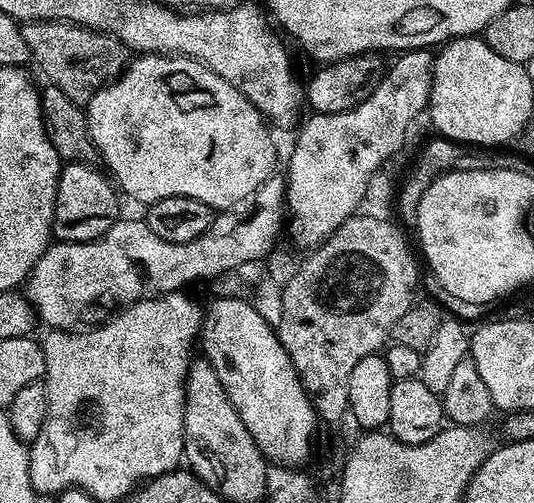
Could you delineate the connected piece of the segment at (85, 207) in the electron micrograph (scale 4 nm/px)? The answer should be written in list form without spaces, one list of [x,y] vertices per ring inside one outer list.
[[[67,163],[62,166],[59,186],[53,198],[55,202],[53,233],[60,242],[95,241],[98,237],[105,236],[109,227],[113,227],[121,217],[120,194],[116,186],[106,176],[103,178],[93,166],[79,164]]]

